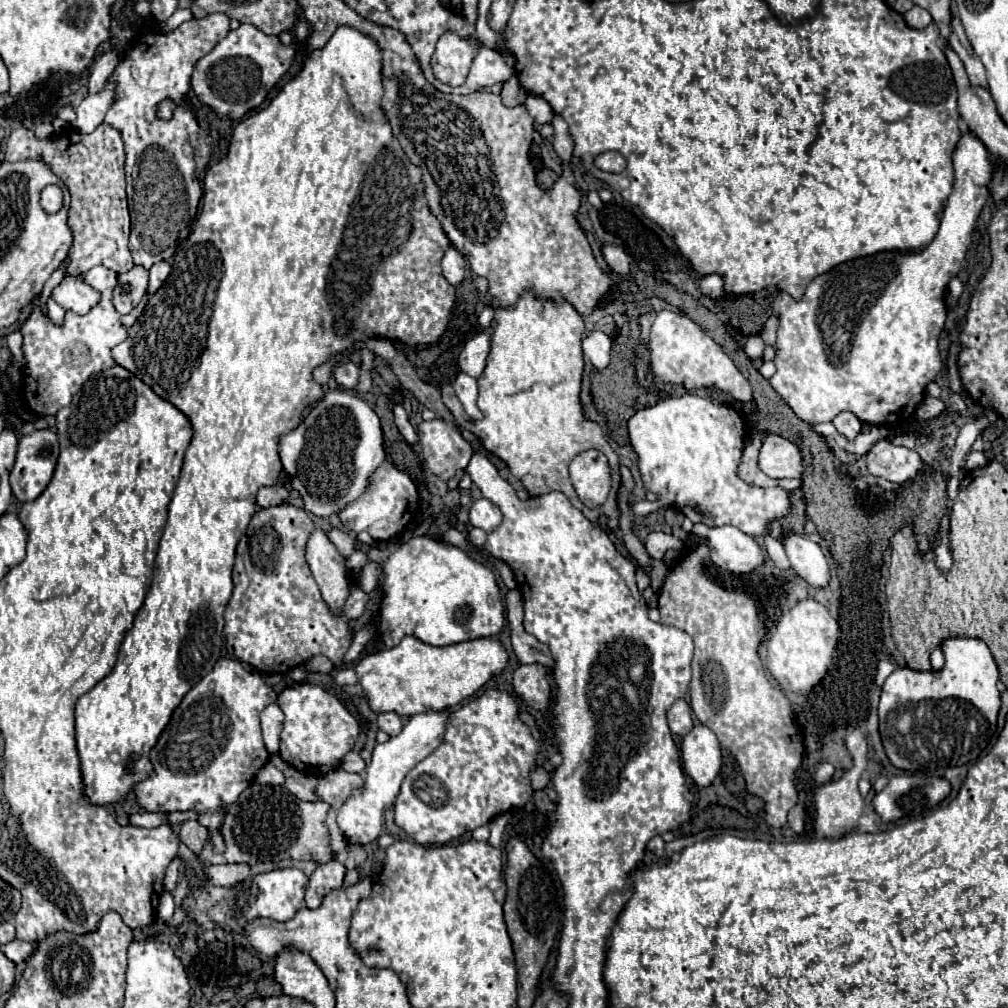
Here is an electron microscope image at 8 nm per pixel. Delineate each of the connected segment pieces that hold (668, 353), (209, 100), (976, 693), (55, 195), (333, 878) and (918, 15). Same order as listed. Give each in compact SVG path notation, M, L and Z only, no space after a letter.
M663 310L657 314L651 328L649 350L653 374L661 382L683 384L687 390L717 386L719 390L731 394L739 402L749 402L753 398L747 378L737 370L737 366L723 352L723 348L707 332L703 332L691 318L683 314L671 310Z
M241 24L237 30L231 30L211 52L207 52L193 66L193 92L201 104L209 104L211 110L223 120L239 120L249 110L255 110L263 104L271 88L287 72L295 48L283 46L277 36L267 36L251 24Z
M957 634L943 642L943 654L945 666L941 670L915 672L903 666L891 672L881 686L883 692L879 700L879 732L885 754L895 768L907 772L935 772L947 766L963 766L977 760L995 734L997 712L1001 706L1001 696L997 690L999 672L987 644L981 638L965 638Z
M51 184L43 190L43 196L41 196L41 204L43 208L49 208L49 210L59 210L61 204L63 204L63 192L59 186Z
M329 860L325 864L317 864L315 872L309 878L309 888L305 894L305 904L309 908L317 908L323 900L323 896L335 888L341 888L343 876L345 876L345 866L339 864L337 860Z
M911 10L911 18L905 18L905 22L907 22L911 28L921 30L921 28L929 26L929 24L933 22L933 18L931 18L929 12L925 12L925 10Z

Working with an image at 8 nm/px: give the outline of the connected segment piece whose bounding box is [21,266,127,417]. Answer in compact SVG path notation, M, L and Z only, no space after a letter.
M97 266L97 268L91 268L83 280L85 280L85 284L89 284L93 290L97 290L101 294L99 304L93 306L85 316L77 316L75 312L65 312L63 324L53 324L49 320L49 316L41 310L41 306L33 306L31 314L27 316L25 324L21 326L23 354L25 354L25 362L27 362L23 371L25 400L40 417L56 415L57 410L65 408L71 402L75 392L85 384L85 380L89 380L91 374L97 374L97 372L103 372L103 370L115 366L111 350L113 350L113 346L121 344L121 340L125 340L125 336L127 336L127 328L121 324L121 314L113 308L113 302L111 302L113 288L115 288L115 272L105 266Z

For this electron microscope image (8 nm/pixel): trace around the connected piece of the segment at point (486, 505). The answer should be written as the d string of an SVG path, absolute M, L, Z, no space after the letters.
M479 498L471 504L471 510L469 510L471 526L481 528L489 534L491 530L495 530L501 524L501 520L503 520L503 514L501 514L499 506L495 506L491 500Z

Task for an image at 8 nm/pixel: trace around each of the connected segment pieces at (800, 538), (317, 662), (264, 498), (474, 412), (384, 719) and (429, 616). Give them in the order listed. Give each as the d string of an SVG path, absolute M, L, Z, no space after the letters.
M789 530L781 536L781 544L787 552L791 566L811 584L823 588L829 584L829 566L821 548L807 540L803 534Z
M315 656L307 662L307 670L311 670L311 672L333 672L333 664L325 656Z
M283 486L261 488L261 490L257 492L257 506L261 506L261 508L277 506L277 504L283 504L287 496L289 496L289 492L287 492Z
M459 372L457 378L455 378L455 382L453 382L453 388L455 388L455 394L461 400L465 412L469 416L481 420L483 415L479 408L477 408L477 404L475 404L477 402L477 380L471 378L471 376L467 376L465 372Z
M383 712L377 718L377 726L379 726L379 730L387 732L389 736L397 736L401 732L401 728L403 728L403 722L395 712Z
M415 536L389 556L389 560L383 564L383 570L385 582L379 632L387 648L397 646L403 636L409 634L431 646L449 646L473 638L497 636L505 626L505 608L495 574L491 572L491 568L477 562L473 556L469 556L457 546L427 536Z

